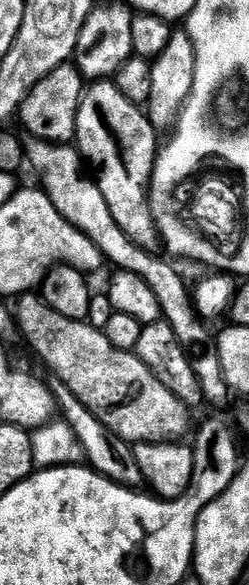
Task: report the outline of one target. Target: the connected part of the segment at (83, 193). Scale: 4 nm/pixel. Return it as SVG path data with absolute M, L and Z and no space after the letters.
M30 140L25 143L25 161L36 173L42 177L41 189L46 191L48 200L56 204L56 212L68 220L96 248L100 248L103 259L110 261L118 270L126 270L138 275L151 288L160 303L163 319L169 324L183 346L193 348L204 343L208 334L203 326L203 321L198 317L193 305L193 299L188 286L185 286L179 274L173 266L166 261L150 255L147 249L130 241L130 237L116 224L112 212L108 209L107 202L100 192L97 181L89 173L82 171L84 159L77 149L70 144L59 144L57 142L40 142Z

